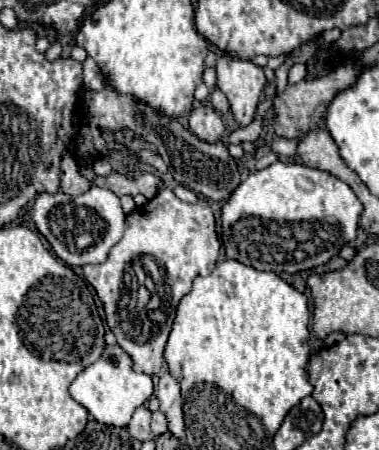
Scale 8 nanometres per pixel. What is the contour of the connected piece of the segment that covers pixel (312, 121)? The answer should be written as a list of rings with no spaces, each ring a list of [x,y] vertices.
[[[339,65],[333,73],[329,73],[325,77],[311,79],[311,81],[303,79],[299,83],[287,85],[285,93],[273,97],[273,107],[277,111],[277,117],[275,117],[275,123],[273,123],[275,133],[279,137],[291,139],[291,141],[299,141],[309,129],[325,127],[325,113],[327,113],[329,103],[333,101],[333,97],[339,91],[349,89],[351,85],[355,85],[357,75],[359,75],[359,65]]]

